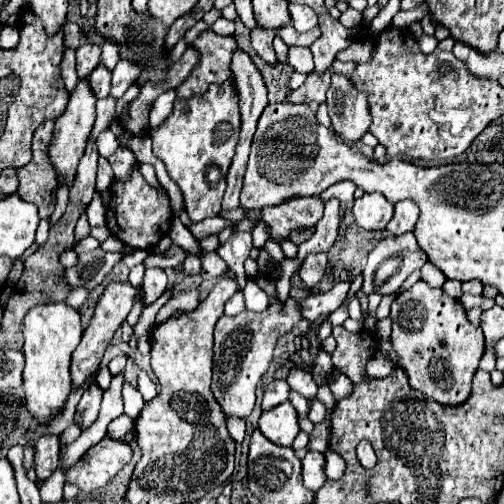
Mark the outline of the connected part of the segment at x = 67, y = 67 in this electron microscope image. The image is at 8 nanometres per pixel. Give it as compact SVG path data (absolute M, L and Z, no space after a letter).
M70 48L64 52L64 58L62 58L62 80L64 80L68 92L72 92L76 88L76 80L78 80L76 58L74 58L74 50L70 50Z

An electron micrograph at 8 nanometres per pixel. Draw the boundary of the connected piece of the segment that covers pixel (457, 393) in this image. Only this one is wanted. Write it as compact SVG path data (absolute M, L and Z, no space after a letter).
M416 282L392 302L392 346L400 356L400 366L410 378L410 386L444 406L460 406L472 392L472 378L484 354L484 334L466 318L460 300L448 298L442 290Z

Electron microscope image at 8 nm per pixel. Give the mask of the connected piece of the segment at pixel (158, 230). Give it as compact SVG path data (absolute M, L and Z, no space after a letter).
M134 164L128 180L118 180L116 184L110 186L110 198L112 200L108 202L106 210L106 226L126 246L152 250L152 246L156 246L164 236L168 236L172 224L172 210L168 196L144 180L144 176L138 170L138 164Z

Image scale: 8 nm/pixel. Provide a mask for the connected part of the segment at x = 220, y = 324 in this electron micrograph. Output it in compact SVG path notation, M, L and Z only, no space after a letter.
M288 298L284 306L280 302L270 304L266 312L250 312L244 310L236 316L220 316L214 328L214 356L212 356L212 382L210 390L220 402L220 408L224 410L224 416L236 416L236 418L246 418L250 416L254 408L254 392L256 386L262 378L262 374L268 370L272 352L276 348L278 338L288 334L294 324L298 324L300 312L298 304Z

